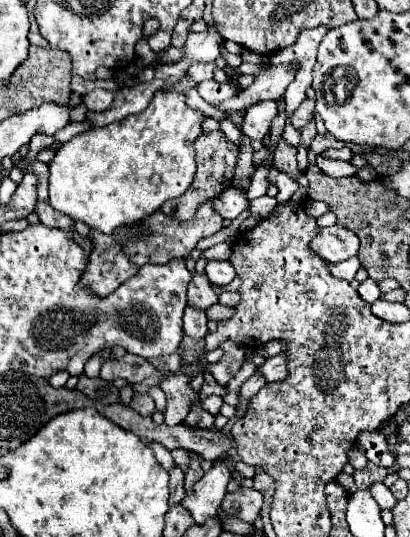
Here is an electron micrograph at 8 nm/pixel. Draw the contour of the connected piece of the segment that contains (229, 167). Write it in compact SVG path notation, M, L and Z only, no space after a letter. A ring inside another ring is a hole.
M212 131L212 133L202 133L196 143L194 143L194 149L196 149L196 175L190 183L190 187L186 189L184 195L180 195L178 199L172 199L172 201L166 201L162 211L172 217L172 219L178 219L178 221L190 221L198 209L198 205L202 201L206 201L208 197L216 197L220 191L224 191L232 177L234 177L234 169L236 169L236 161L238 161L238 145L232 143L224 131Z

